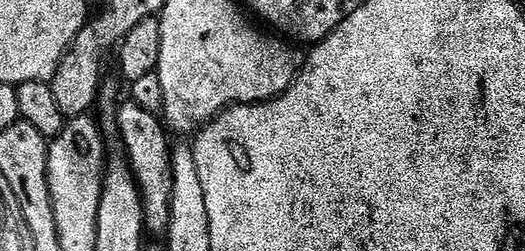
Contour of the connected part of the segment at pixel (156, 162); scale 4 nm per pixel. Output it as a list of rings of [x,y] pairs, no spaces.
[[[125,100],[116,114],[116,130],[124,141],[128,153],[127,165],[130,167],[136,186],[140,189],[140,203],[144,206],[144,229],[149,235],[167,235],[170,224],[170,200],[174,188],[172,175],[173,143],[168,143],[170,131],[155,110],[142,108],[136,102]]]

